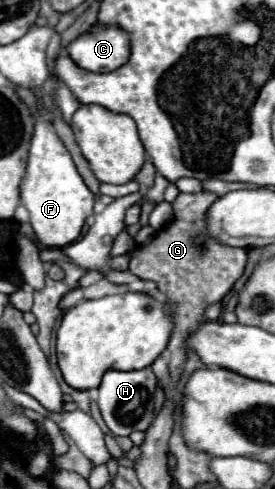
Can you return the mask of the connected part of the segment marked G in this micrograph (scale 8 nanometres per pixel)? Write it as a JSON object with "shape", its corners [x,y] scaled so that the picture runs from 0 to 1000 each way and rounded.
{"shape":[[[727,391],[727,395],[655,395],[633,423],[633,456],[618,464],[582,468],[567,485],[524,501],[524,509],[487,509],[473,526],[465,554],[509,571],[545,571],[575,583],[575,591],[611,607],[625,636],[633,636],[633,677],[625,693],[611,701],[611,751],[618,751],[618,775],[640,787],[655,779],[655,767],[676,746],[684,730],[684,689],[727,673],[742,661],[742,636],[800,620],[844,591],[844,583],[873,571],[895,546],[895,509],[815,501],[785,489],[771,489],[749,472],[749,448],[756,427],[793,407],[785,395]]]}

